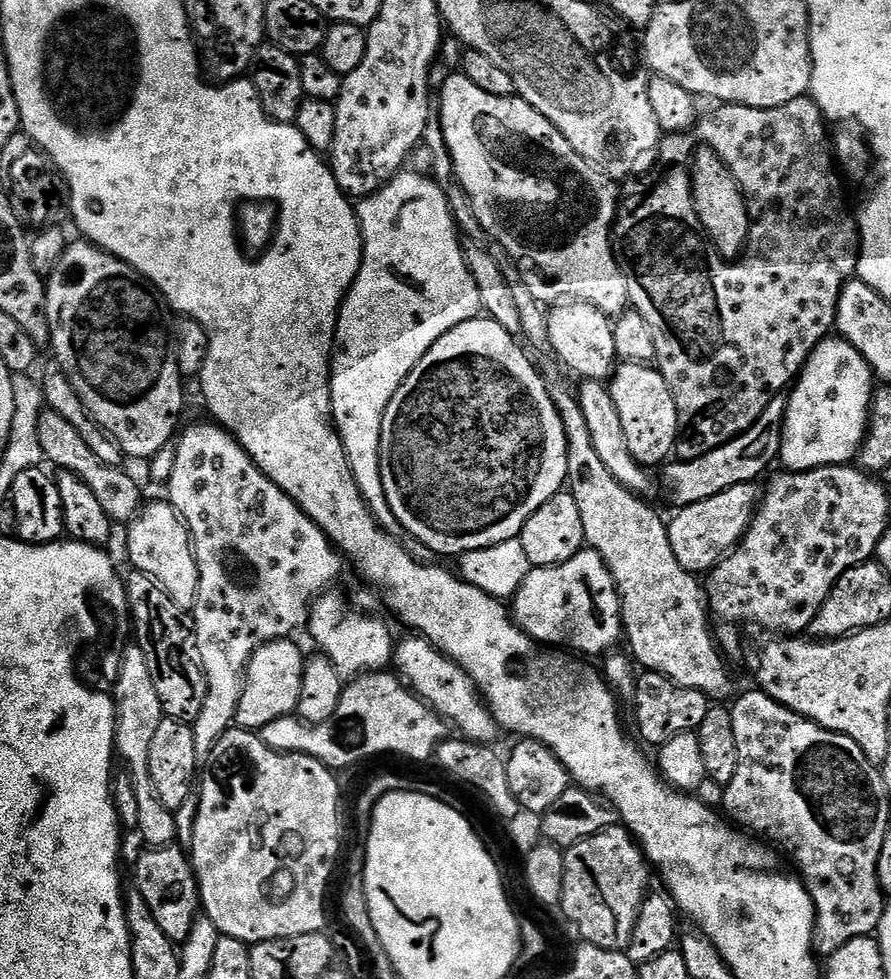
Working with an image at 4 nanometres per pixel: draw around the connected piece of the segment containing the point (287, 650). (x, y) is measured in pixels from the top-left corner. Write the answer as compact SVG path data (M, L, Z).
M292 638L272 640L269 644L257 648L256 653L252 655L248 667L244 669L244 685L236 707L235 727L258 730L266 726L266 722L274 722L274 718L291 716L295 713L298 706L298 694L302 692L302 674L306 656L305 653L300 653L300 648L294 641L295 639Z

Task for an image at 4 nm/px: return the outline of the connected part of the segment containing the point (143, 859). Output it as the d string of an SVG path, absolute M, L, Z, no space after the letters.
M180 846L144 850L144 853L136 860L136 884L134 884L134 888L135 891L142 894L143 900L146 901L146 906L150 906L150 914L154 918L154 922L158 922L159 928L162 929L162 934L166 934L166 938L170 938L173 944L177 946L183 945L184 940L194 926L196 917L201 915L202 912L200 907L200 887L192 869L189 853Z

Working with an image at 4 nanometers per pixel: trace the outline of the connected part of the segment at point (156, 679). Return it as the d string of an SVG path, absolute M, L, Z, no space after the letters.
M129 571L124 589L128 595L130 620L134 625L134 640L140 645L142 654L146 654L146 666L150 666L150 678L154 682L154 690L158 690L158 698L162 702L162 710L169 720L177 720L183 724L195 724L202 710L202 702L206 702L206 678L200 669L200 659L196 649L196 637L192 627L192 617L183 612L164 593L164 589L144 572Z

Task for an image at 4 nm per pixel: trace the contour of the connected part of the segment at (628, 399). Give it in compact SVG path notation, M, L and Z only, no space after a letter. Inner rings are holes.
M624 362L610 377L610 391L632 457L649 470L655 469L655 464L663 465L673 455L678 434L678 410L674 406L674 394L670 394L670 386L666 386L666 378L648 364Z

